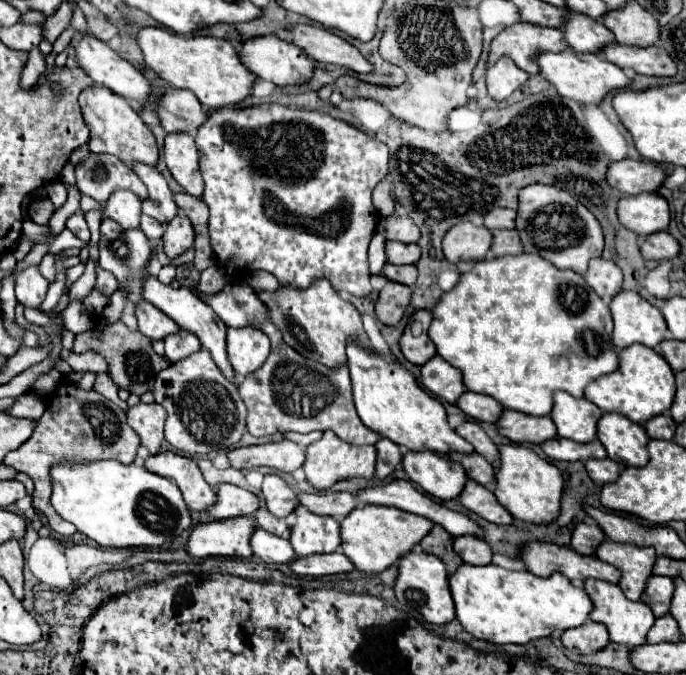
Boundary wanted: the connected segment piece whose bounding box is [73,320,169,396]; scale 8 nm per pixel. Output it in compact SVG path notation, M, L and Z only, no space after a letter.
M121 320L105 326L101 330L101 334L97 334L95 330L75 334L73 352L83 352L83 350L97 350L99 354L103 354L103 358L107 360L107 368L109 368L107 374L111 376L111 380L119 388L125 388L125 390L139 394L139 396L153 388L153 382L155 382L159 370L163 370L169 364L169 360L165 356L155 354L153 346L151 346L151 338L129 330Z

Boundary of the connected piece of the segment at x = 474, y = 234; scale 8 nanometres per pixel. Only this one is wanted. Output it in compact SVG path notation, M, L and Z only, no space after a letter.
M463 222L453 226L443 238L443 254L451 264L461 260L483 260L491 248L493 234L485 226Z

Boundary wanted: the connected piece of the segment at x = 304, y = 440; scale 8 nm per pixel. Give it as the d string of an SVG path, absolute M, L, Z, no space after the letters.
M287 432L287 434L285 434L285 438L287 438L287 440L293 440L293 442L297 442L297 444L303 444L303 446L309 446L311 442L319 440L321 436L323 436L321 432L309 432L309 434L299 434L299 432Z

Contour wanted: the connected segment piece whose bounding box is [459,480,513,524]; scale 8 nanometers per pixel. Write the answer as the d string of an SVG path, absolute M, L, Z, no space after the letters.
M473 480L465 482L465 488L459 494L459 502L489 522L511 524L511 520L513 520L513 516L497 502L495 494L489 488L485 488Z

